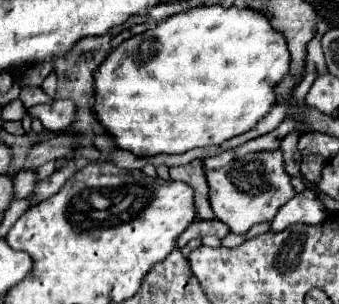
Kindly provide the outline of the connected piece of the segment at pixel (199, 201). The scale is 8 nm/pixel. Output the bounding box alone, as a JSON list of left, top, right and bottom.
[170,160,214,220]

